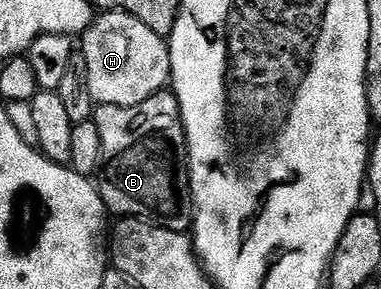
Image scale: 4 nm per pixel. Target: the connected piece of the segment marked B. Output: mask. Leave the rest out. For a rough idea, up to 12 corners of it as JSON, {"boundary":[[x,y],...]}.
{"boundary":[[175,93],[97,105],[109,215],[187,231]]}

